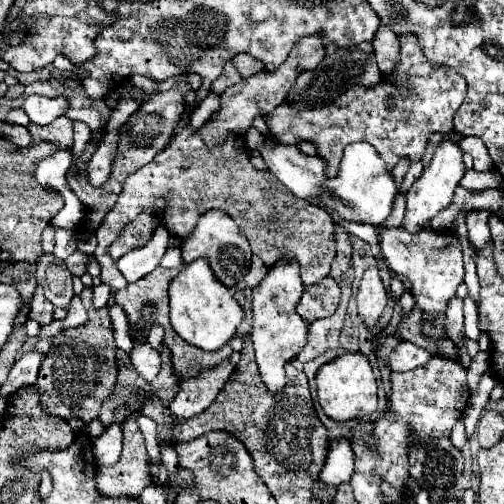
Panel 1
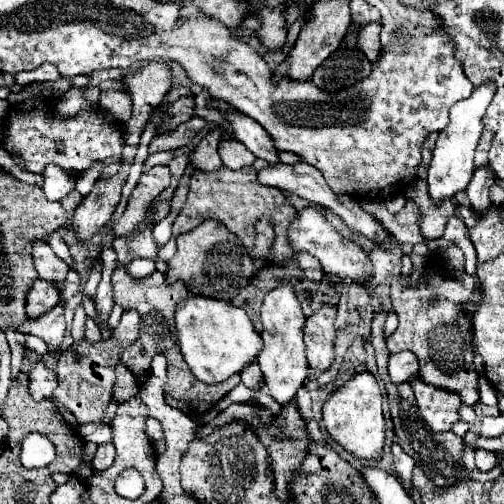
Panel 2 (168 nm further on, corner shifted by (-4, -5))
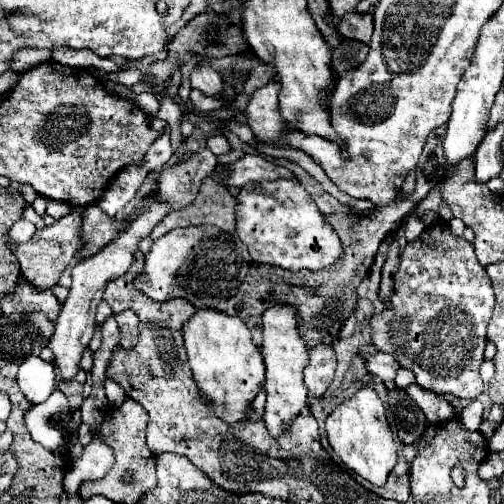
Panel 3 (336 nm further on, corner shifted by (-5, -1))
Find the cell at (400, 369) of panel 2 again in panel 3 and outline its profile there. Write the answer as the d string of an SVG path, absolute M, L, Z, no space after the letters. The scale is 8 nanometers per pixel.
M377 352L375 356L367 358L367 372L379 376L383 382L393 382L399 368L401 366L395 360L395 356L391 356L387 352Z

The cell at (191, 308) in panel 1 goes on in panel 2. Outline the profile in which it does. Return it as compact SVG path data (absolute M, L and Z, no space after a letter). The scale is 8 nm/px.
M188 296L176 310L178 346L190 372L204 384L220 384L220 380L242 370L256 360L262 350L262 338L254 330L248 314L230 302L210 300L204 296Z

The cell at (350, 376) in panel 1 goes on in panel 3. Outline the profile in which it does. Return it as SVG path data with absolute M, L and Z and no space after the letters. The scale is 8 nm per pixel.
M363 386L355 392L349 400L339 404L325 422L327 438L331 448L339 454L345 466L355 470L359 476L367 478L369 482L383 486L389 472L397 462L397 446L393 442L393 434L385 416L383 402L379 400L377 392L371 386Z

